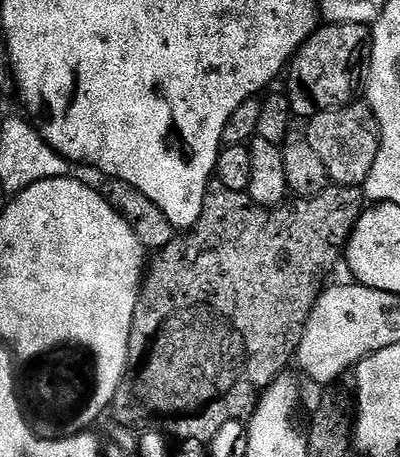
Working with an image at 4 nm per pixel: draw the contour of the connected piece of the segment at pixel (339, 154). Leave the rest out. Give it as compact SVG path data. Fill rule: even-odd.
M354 101L346 107L317 112L308 120L307 134L315 153L319 153L323 165L327 165L327 173L334 184L342 187L361 187L365 184L381 148L381 126L377 124L368 102Z

